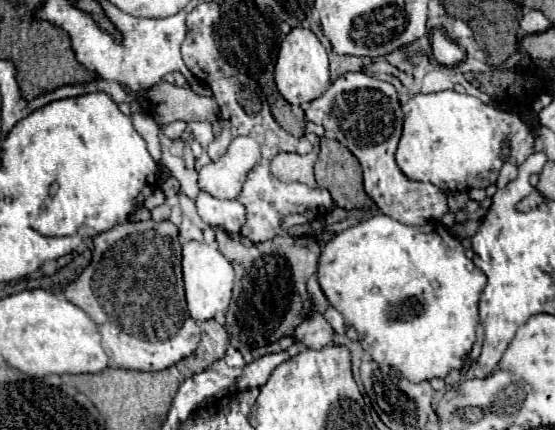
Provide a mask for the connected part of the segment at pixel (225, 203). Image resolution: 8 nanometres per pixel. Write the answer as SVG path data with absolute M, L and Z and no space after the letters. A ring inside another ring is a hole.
M200 192L196 208L206 224L218 226L228 234L238 234L246 222L246 208L238 200L218 200L206 192Z

